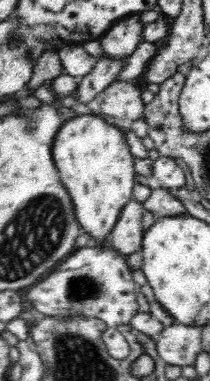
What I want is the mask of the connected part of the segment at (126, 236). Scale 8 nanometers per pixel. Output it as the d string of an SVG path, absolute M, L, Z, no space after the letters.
M130 200L117 217L118 221L110 230L110 245L120 254L132 255L141 249L146 211L142 202Z

